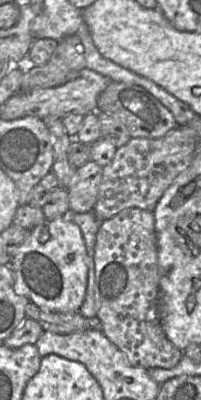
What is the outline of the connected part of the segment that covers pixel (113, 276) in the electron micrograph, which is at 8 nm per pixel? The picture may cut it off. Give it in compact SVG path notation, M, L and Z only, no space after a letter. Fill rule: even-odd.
M128 208L101 221L96 235L93 259L95 264L96 317L102 323L102 332L135 367L146 370L175 367L184 353L167 338L161 325L159 314L160 272L153 212L141 208Z

